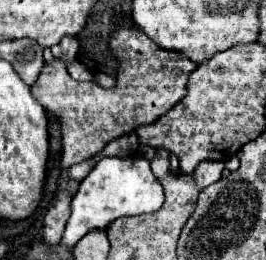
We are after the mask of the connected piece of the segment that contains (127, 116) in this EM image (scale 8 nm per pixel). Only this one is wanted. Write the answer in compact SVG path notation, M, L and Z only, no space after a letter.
M120 26L112 34L112 44L110 50L116 58L120 58L120 68L118 68L118 82L114 88L104 90L96 82L76 82L68 70L60 64L60 60L54 60L54 64L46 64L38 76L38 80L32 86L32 96L42 104L42 108L50 114L54 114L60 120L60 130L62 130L62 168L70 168L74 164L80 164L88 158L92 158L96 152L100 152L110 140L120 138L122 134L134 132L136 128L144 124L154 124L162 114L166 114L174 104L178 104L186 96L186 82L188 74L196 68L192 60L186 56L172 52L172 50L162 50L158 48L142 30L138 28L128 28Z

